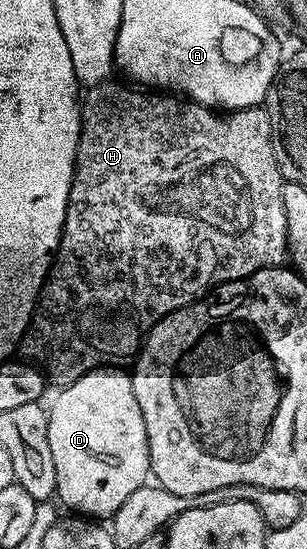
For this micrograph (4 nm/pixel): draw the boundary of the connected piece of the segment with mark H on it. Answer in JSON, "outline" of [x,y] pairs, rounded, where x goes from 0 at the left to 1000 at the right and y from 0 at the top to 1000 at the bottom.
{"outline":[[[349,146],[319,157],[290,158],[264,180],[267,239],[241,286],[241,326],[228,337],[215,406],[189,439],[189,459],[176,466],[160,499],[150,501],[150,519],[137,523],[111,574],[98,577],[98,590],[65,625],[68,650],[127,668],[166,698],[192,696],[186,701],[202,707],[306,674],[371,670],[397,663],[407,652],[433,654],[459,639],[469,612],[485,608],[505,587],[547,577],[564,565],[596,565],[622,550],[645,548],[700,517],[805,506],[873,485],[915,485],[938,470],[919,355],[925,326],[899,299],[899,277],[886,262],[886,219],[866,199],[853,193],[811,193],[792,200],[713,204],[681,193],[658,193],[648,186],[544,175],[528,168],[420,164],[371,148]]]}

